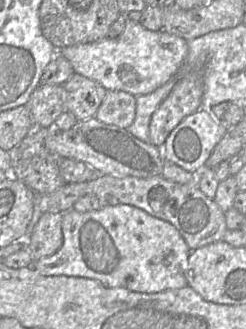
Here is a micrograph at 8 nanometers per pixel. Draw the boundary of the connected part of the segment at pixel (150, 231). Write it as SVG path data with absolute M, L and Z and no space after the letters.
M127 204L104 206L89 212L78 212L72 208L63 213L62 234L61 247L51 256L32 262L29 266L31 269L43 276L84 277L110 288L124 288L140 293L156 293L188 285L186 266L191 249L171 223L140 208Z

